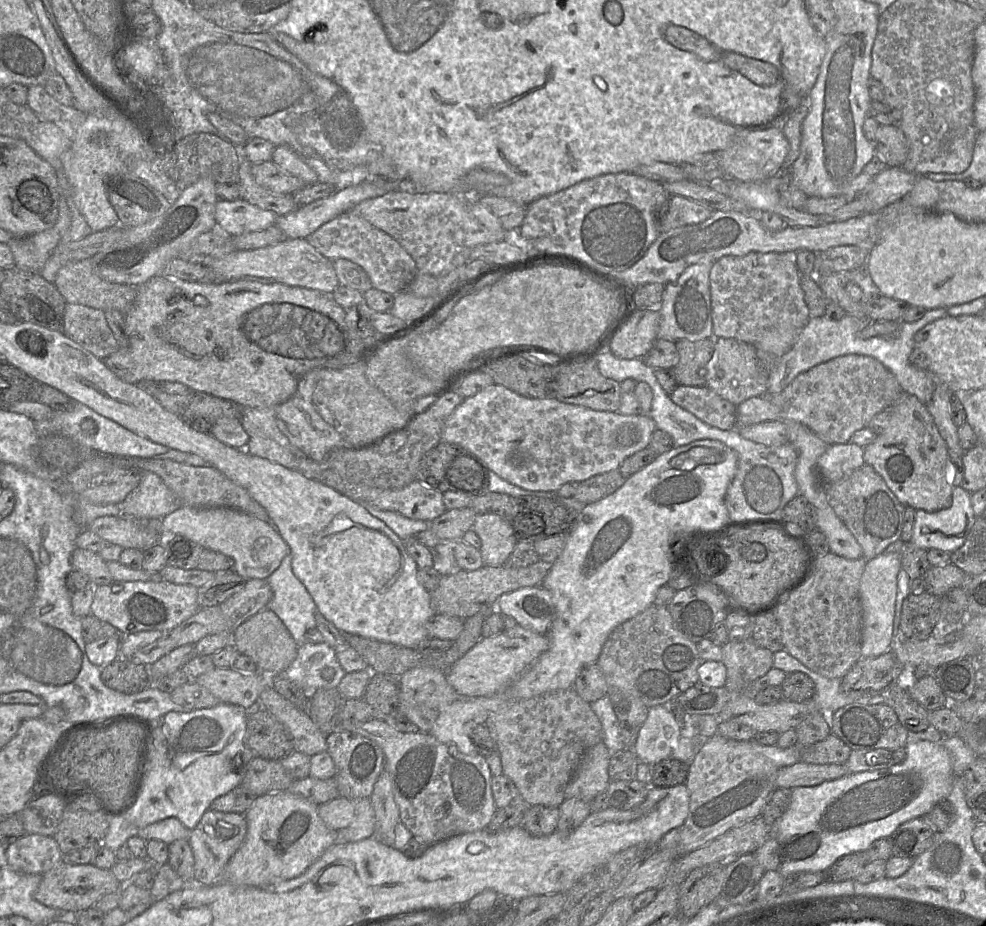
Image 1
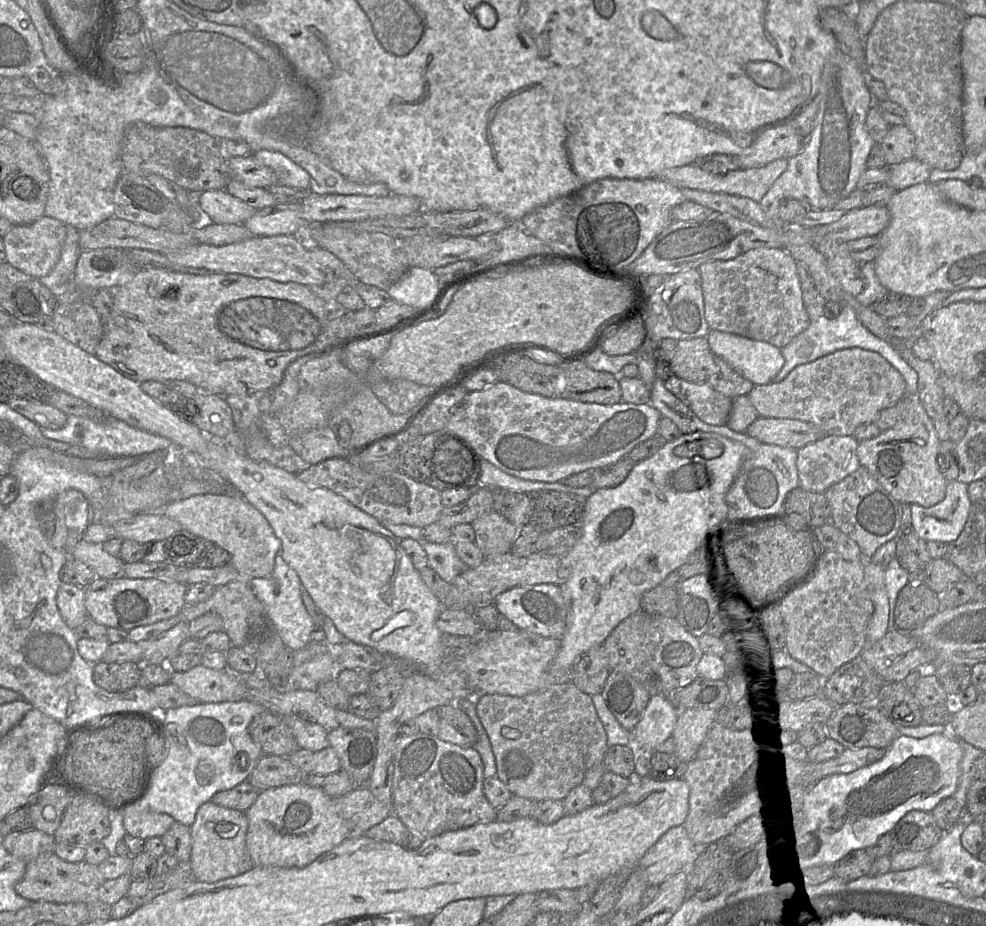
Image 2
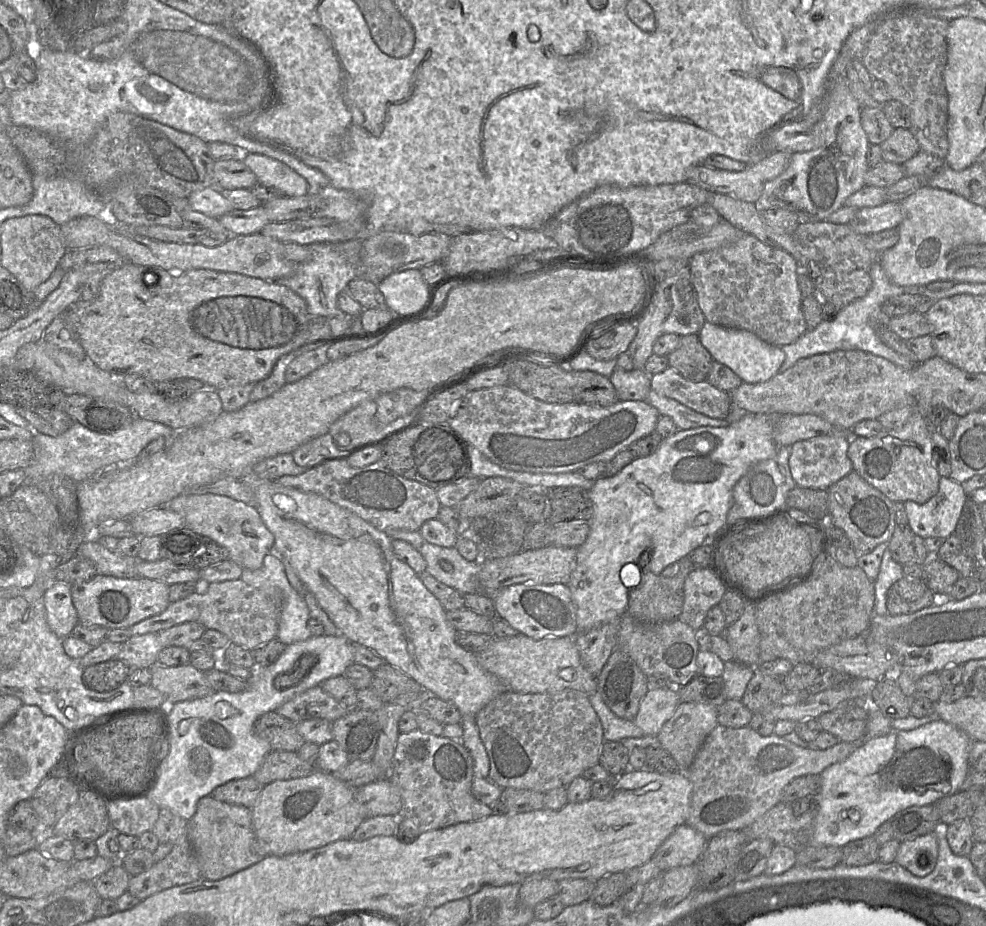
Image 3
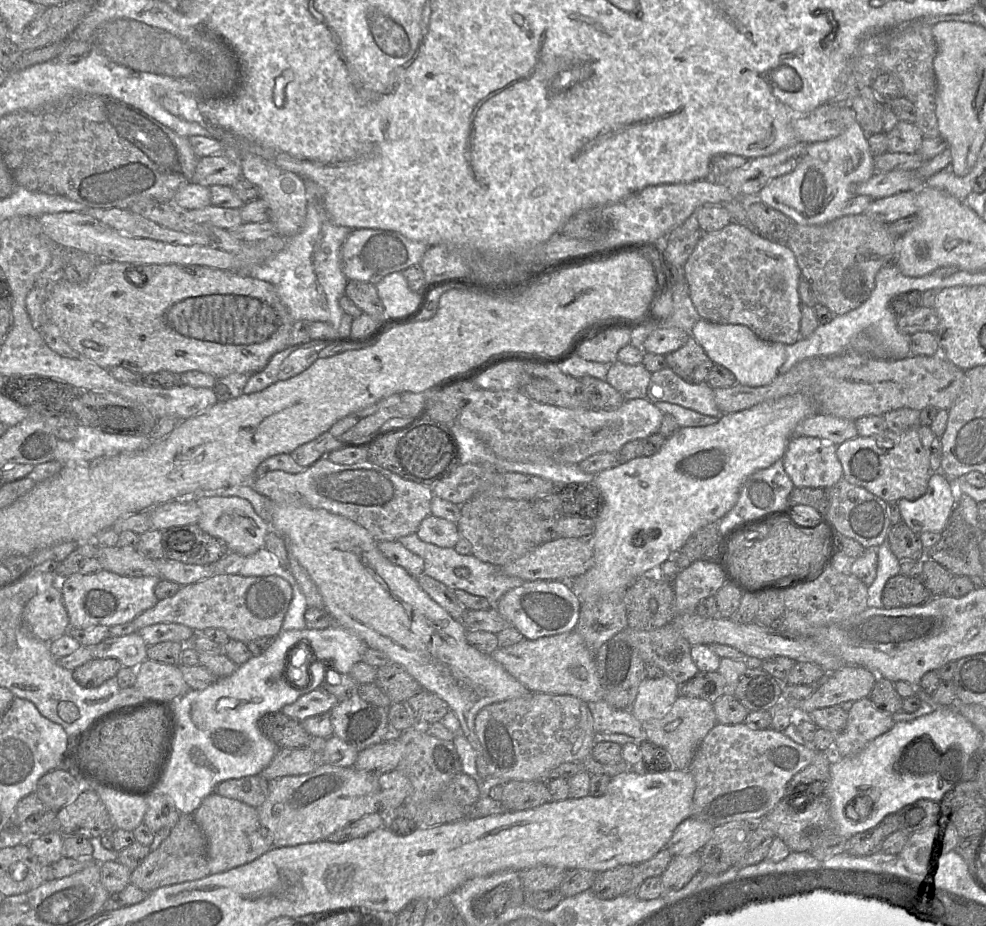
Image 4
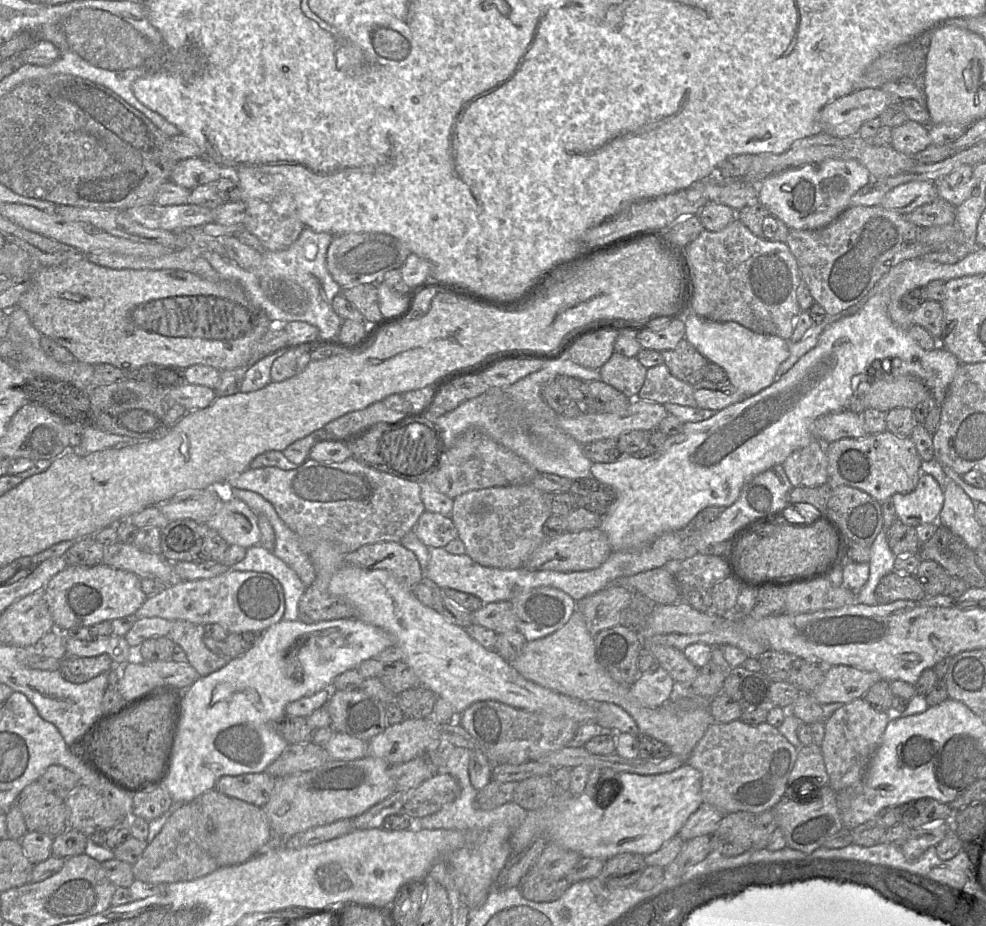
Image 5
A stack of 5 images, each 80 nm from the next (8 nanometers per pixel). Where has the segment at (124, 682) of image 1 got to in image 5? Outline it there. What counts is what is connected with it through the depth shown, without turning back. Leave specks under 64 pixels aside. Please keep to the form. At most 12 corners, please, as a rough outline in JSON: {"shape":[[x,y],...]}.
{"shape":[[107,654],[65,656],[58,670],[67,681],[80,684],[109,672]]}

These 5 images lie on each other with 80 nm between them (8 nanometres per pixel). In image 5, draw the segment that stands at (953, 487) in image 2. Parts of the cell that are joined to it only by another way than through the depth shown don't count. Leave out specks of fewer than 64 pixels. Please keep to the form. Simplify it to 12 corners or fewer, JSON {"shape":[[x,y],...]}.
{"shape":[[922,473],[912,492],[890,500],[898,520],[917,527],[937,523],[944,493]]}

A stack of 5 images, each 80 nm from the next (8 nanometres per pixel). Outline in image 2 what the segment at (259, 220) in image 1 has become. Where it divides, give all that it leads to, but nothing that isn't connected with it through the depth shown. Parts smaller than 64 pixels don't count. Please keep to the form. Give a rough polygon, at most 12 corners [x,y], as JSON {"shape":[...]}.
{"shape":[[226,190],[202,192],[216,224],[243,225],[257,210]]}

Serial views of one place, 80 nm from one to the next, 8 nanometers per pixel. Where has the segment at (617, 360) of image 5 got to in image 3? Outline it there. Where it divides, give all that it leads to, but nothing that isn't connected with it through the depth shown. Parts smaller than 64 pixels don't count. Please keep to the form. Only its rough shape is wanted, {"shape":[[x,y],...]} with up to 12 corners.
{"shape":[[616,366],[609,378],[620,401],[645,401],[651,375]]}

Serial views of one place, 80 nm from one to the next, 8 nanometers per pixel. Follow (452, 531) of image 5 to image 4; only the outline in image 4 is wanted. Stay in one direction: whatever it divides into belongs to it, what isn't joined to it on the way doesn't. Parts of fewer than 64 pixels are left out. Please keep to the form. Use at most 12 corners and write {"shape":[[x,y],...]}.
{"shape":[[432,514],[422,520],[420,540],[454,548],[461,538],[457,524]]}

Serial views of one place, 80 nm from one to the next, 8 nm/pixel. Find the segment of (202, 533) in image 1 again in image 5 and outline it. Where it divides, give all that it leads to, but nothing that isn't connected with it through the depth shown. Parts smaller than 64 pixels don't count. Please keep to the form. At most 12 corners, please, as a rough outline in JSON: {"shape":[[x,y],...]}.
{"shape":[[238,498],[205,523],[229,545],[260,544],[258,516]]}

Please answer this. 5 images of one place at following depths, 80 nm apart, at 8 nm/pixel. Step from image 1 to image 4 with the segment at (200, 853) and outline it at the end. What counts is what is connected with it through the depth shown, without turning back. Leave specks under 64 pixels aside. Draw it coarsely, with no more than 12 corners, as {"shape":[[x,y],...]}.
{"shape":[[211,793],[193,813],[210,874],[273,848],[258,811]]}

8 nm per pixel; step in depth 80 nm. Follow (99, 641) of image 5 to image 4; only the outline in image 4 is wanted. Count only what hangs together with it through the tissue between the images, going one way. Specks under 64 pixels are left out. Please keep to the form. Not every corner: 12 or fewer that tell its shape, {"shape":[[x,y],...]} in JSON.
{"shape":[[137,632],[108,637],[90,649],[94,659],[113,658],[137,668],[148,645]]}

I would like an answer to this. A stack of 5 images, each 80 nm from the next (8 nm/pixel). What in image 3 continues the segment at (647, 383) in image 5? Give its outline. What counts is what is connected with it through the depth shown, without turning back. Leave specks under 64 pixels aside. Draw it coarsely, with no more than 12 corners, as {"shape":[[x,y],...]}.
{"shape":[[668,367],[651,390],[713,419],[725,419],[730,394]]}

